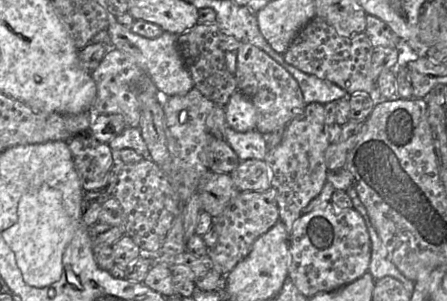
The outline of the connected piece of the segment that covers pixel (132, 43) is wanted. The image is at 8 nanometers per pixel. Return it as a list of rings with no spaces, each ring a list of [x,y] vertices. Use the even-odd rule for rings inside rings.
[[[110,16],[110,22],[106,31],[110,36],[112,46],[133,57],[136,63],[149,75],[158,89],[157,100],[162,107],[168,97],[185,95],[194,88],[192,77],[185,67],[177,47],[176,41],[179,35],[164,31],[157,38],[144,38],[124,29],[116,21],[116,18],[112,16]]]

